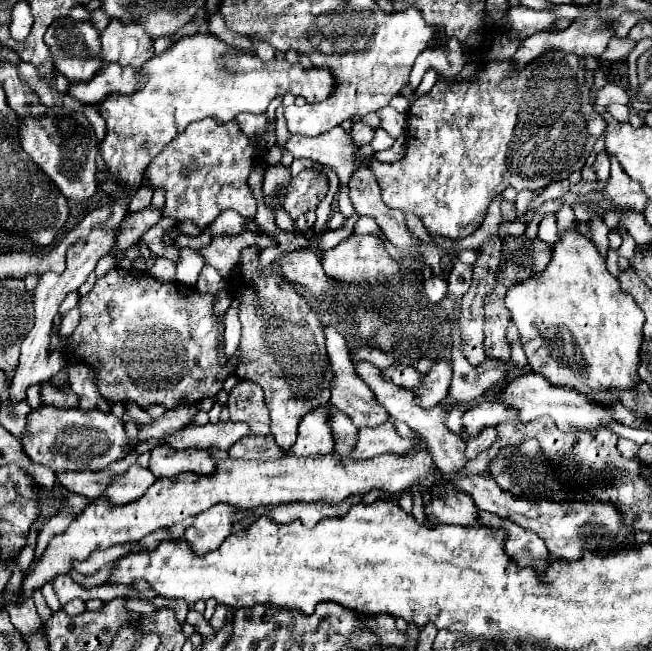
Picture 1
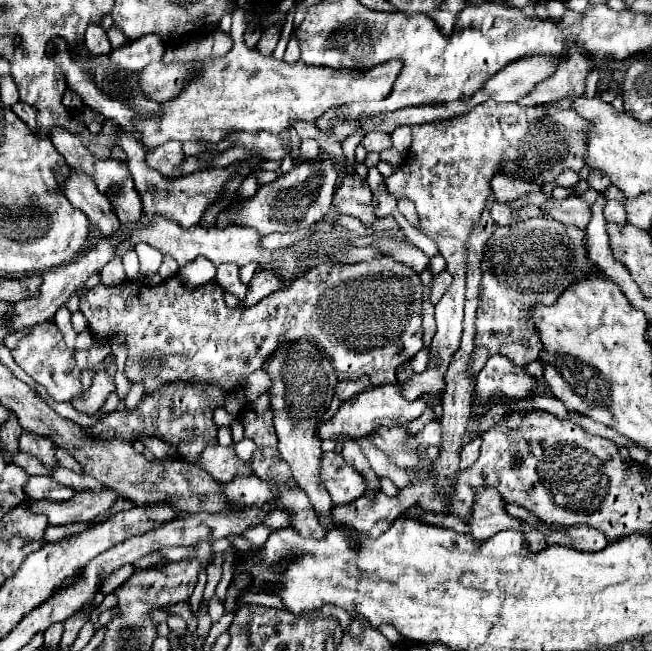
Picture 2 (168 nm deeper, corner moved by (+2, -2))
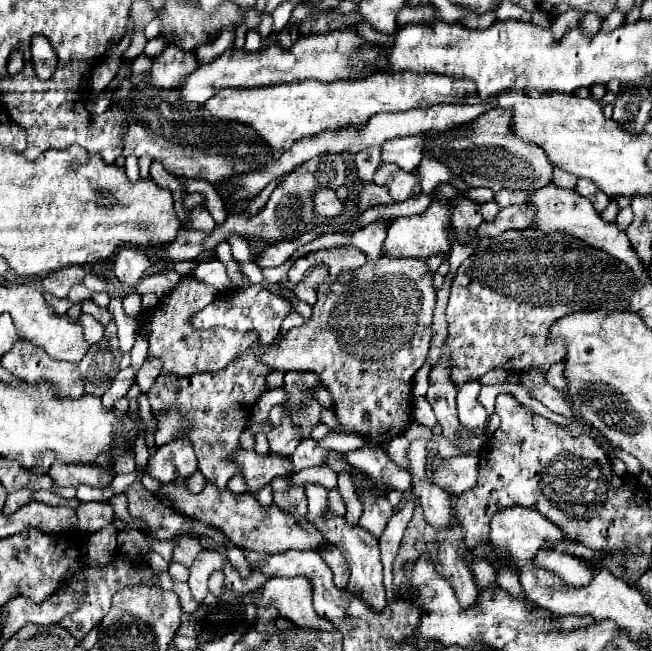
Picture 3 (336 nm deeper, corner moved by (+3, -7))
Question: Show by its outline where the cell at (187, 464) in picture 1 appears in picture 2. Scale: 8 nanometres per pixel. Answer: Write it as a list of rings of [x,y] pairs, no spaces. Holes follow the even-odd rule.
[[[207,445],[203,449],[203,453],[197,457],[195,465],[205,469],[219,483],[231,481],[231,477],[235,477],[235,473],[239,473],[239,471],[241,473],[251,473],[253,471],[251,463],[243,463],[235,457],[233,445],[229,445],[229,447]]]

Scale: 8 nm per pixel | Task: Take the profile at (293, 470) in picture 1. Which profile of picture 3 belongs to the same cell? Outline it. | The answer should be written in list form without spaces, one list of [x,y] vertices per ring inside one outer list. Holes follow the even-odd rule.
[[[334,488],[334,490],[329,491],[328,508],[330,512],[334,514],[334,516],[344,516],[346,506],[344,506],[344,502],[342,502],[342,496],[340,496],[338,488]]]

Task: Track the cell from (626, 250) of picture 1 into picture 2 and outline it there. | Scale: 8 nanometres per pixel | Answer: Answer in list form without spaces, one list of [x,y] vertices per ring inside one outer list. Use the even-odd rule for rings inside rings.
[[[607,201],[605,203],[605,219],[611,221],[611,223],[617,223],[617,225],[623,225],[625,223],[625,207],[621,201]]]

